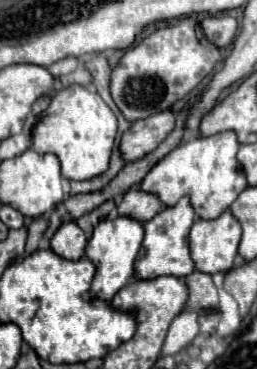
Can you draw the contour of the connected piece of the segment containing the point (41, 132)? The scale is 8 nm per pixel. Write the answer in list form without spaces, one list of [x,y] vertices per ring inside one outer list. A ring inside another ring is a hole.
[[[83,85],[63,87],[51,99],[51,105],[33,125],[31,149],[37,153],[53,153],[61,161],[61,175],[71,181],[85,181],[99,177],[109,169],[111,151],[117,137],[117,117],[107,103]]]

